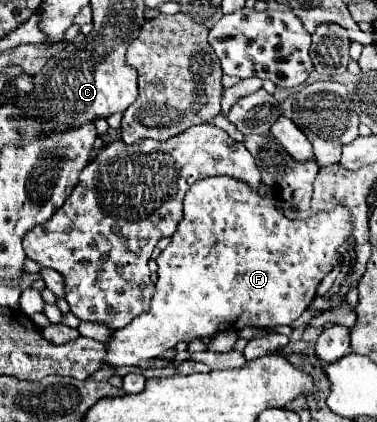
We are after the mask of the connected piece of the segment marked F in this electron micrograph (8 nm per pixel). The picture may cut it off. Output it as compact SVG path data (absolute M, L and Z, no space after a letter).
M215 175L195 181L185 195L185 215L177 225L167 249L157 257L157 289L149 311L131 325L117 329L107 341L107 361L113 367L139 365L171 351L177 343L199 337L213 337L219 331L239 331L243 327L291 325L309 307L321 279L343 261L337 251L353 233L351 211L335 203L331 211L313 213L307 219L291 221L259 189L227 175Z

